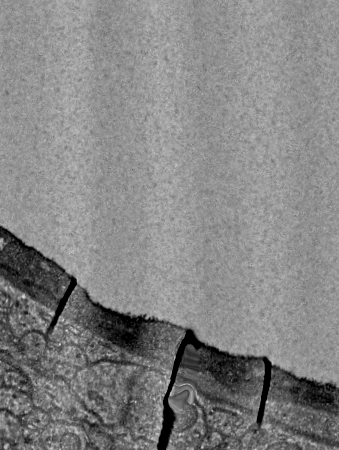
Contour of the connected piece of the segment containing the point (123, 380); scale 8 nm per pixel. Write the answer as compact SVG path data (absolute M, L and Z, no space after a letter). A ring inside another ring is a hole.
M101 361L78 369L75 377L68 382L87 410L95 414L104 425L117 426L123 423L126 416L130 383L144 369L133 364Z

